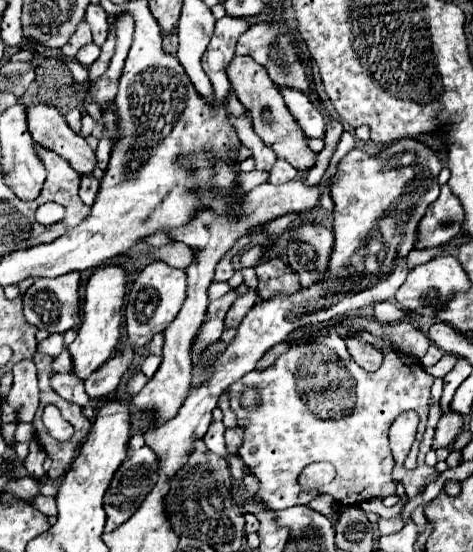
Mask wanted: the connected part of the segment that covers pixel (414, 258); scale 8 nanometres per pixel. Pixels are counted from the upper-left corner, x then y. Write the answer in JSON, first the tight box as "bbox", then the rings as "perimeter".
{"bbox":[406,249,440,269],"perimeter":[[[414,249],[414,251],[410,251],[408,257],[406,257],[408,269],[412,269],[412,267],[416,267],[416,265],[422,265],[422,263],[430,261],[432,257],[438,255],[438,251],[440,251],[440,249],[434,249],[434,251],[418,251],[418,249]]]}

